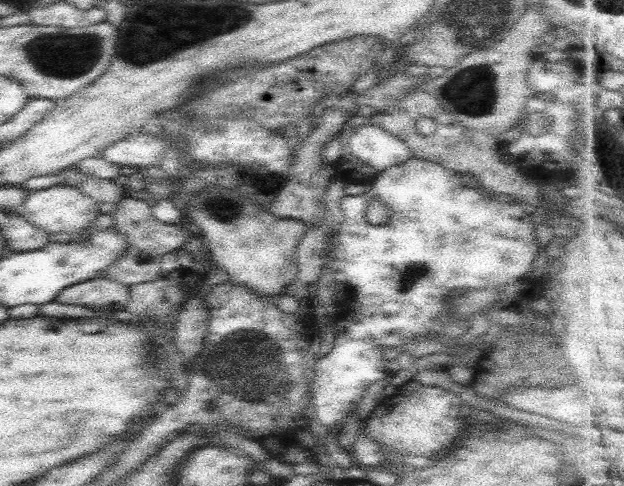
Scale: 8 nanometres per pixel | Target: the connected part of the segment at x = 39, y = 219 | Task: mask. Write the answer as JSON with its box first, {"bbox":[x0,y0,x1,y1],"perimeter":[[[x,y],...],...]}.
{"bbox":[18,184,99,234],"perimeter":[[[62,184],[30,192],[19,208],[18,213],[26,221],[43,229],[47,234],[62,231],[71,234],[91,227],[99,214],[98,205],[99,203],[95,199],[83,194],[77,187]]]}

